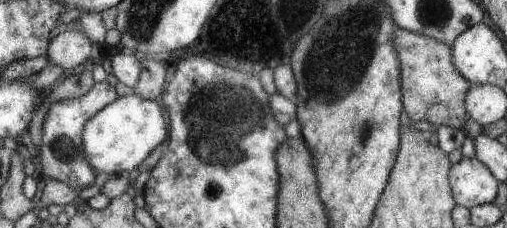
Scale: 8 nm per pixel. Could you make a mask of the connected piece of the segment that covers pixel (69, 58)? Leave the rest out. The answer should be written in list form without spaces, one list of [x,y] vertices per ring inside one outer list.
[[[66,30],[51,38],[45,55],[49,64],[67,70],[89,63],[96,55],[96,47],[83,32]]]

